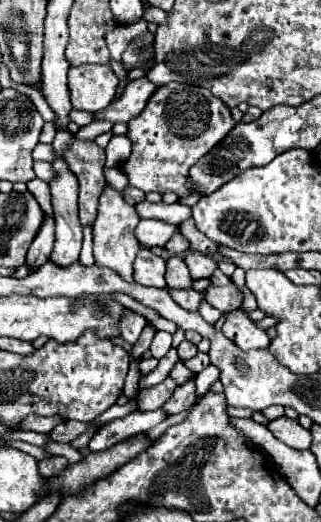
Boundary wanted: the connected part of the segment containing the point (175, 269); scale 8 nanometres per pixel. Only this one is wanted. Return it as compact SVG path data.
M170 256L166 262L166 284L168 288L176 290L188 290L192 288L192 276L180 256Z

